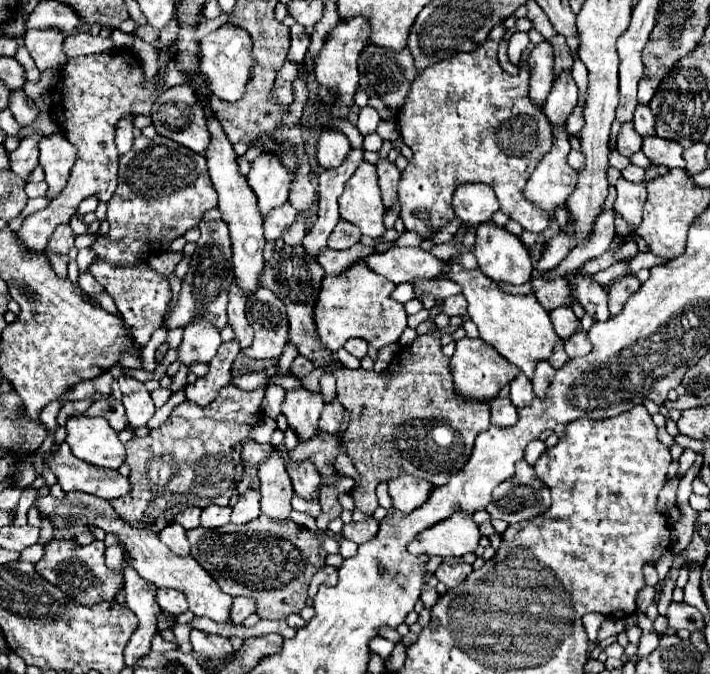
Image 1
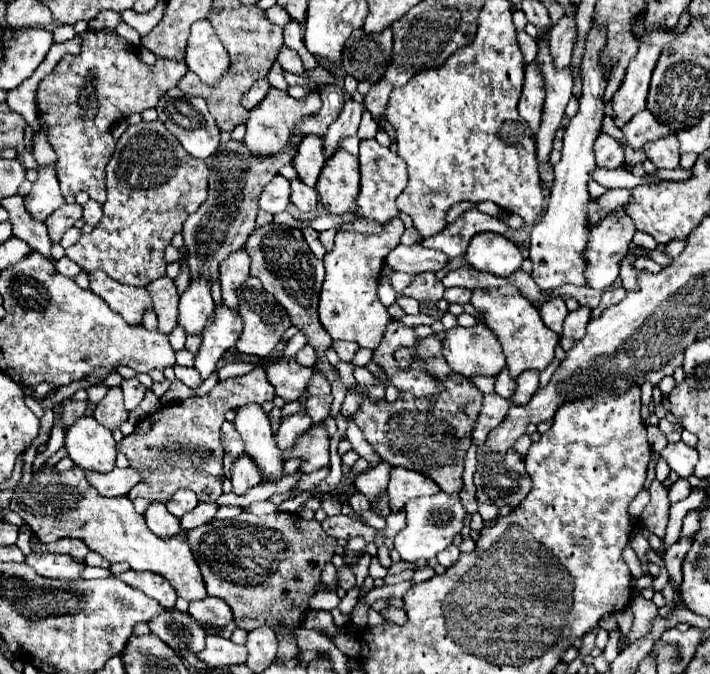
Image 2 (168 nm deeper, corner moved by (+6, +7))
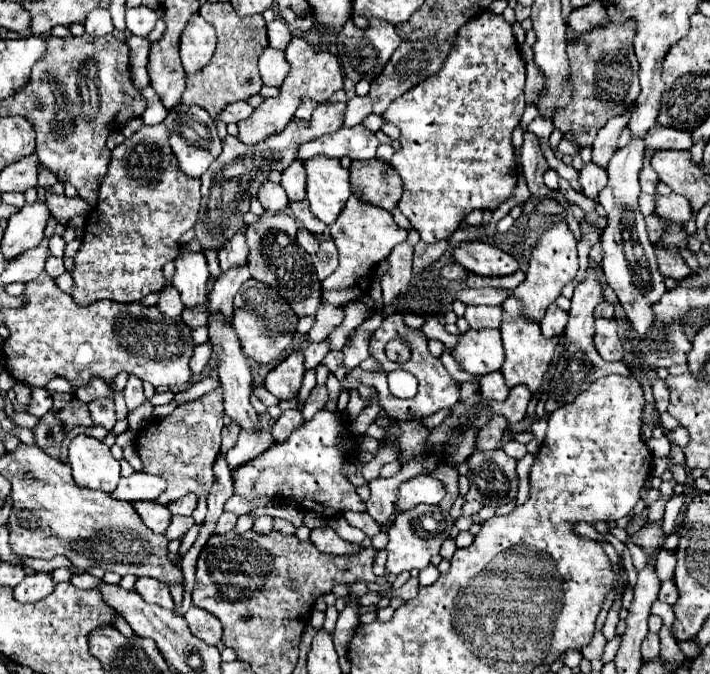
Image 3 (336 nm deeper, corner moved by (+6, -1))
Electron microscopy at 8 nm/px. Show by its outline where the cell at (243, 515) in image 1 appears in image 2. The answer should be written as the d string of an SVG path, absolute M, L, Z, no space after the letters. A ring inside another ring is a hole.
M246 453L240 457L240 461L234 463L230 481L232 481L232 493L236 493L236 495L246 495L248 489L252 489L260 483L260 473Z

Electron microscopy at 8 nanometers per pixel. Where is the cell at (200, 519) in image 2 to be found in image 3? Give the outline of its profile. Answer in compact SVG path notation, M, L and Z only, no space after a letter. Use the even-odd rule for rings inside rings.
M172 517L172 521L170 521L170 527L166 529L166 537L168 537L168 541L174 541L174 539L178 539L178 537L182 537L190 527L194 525L194 519L192 517Z

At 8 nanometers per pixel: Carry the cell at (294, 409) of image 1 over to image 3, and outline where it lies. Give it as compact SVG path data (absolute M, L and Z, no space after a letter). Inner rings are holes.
M292 351L280 365L276 365L264 379L264 387L276 395L278 399L292 399L300 385L304 375L304 353Z

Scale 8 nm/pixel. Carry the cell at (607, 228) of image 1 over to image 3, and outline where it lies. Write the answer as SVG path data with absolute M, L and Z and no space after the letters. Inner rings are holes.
M642 193L642 195L640 195L640 211L642 211L642 215L644 215L644 217L652 215L652 213L654 213L654 207L656 207L656 197Z

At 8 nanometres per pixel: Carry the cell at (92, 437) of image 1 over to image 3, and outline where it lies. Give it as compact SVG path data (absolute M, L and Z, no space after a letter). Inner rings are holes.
M78 435L72 439L70 447L68 447L68 463L72 467L72 477L78 485L88 487L88 489L100 489L100 491L108 491L112 493L118 485L120 479L120 463L112 457L110 449L100 443L94 437L88 435Z

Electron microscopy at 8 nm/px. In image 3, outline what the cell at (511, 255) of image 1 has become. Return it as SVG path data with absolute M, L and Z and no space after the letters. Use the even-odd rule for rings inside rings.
M460 243L452 257L474 275L502 277L518 271L518 263L512 255L486 243Z

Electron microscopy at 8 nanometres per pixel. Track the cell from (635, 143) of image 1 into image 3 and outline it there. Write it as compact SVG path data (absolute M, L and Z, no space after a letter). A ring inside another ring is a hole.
M588 163L588 165L584 165L582 169L580 169L580 193L582 195L586 195L588 199L598 199L598 193L606 187L606 181L608 181L608 177L606 177L606 171L604 169L600 169L598 165L592 165L592 163Z

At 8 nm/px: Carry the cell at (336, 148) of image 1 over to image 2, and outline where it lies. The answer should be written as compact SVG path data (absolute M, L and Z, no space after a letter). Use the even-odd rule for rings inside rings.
M306 135L300 143L298 155L294 157L294 167L300 175L300 179L308 185L314 187L318 181L320 171L326 165L326 157L324 157L324 139L318 135Z

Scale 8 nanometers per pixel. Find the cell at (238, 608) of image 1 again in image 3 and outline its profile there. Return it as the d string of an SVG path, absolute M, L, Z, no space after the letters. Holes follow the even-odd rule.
M192 605L184 617L186 617L186 623L194 637L204 641L206 645L216 645L220 641L222 625L216 617L212 617L212 613L204 613L202 609Z

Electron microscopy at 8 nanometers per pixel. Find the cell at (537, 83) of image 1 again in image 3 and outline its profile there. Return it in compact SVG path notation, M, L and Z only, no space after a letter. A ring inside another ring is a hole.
M524 131L524 145L520 149L522 153L522 169L526 175L528 189L534 197L550 197L550 189L544 185L542 175L548 169L548 163L542 155L542 149L538 145L538 137L532 135L530 131Z

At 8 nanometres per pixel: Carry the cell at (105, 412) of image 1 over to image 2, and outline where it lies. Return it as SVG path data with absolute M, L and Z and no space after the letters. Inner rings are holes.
M66 399L66 401L64 401L64 407L62 407L62 425L64 425L64 427L72 425L72 423L78 421L80 417L84 417L86 409L88 409L88 403L74 401L74 399Z

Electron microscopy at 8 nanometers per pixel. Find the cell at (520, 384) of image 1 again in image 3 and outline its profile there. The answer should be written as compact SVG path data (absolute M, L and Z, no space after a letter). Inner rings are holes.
M500 371L488 373L480 377L480 393L484 399L504 401L508 397L508 387L504 385L504 377Z

